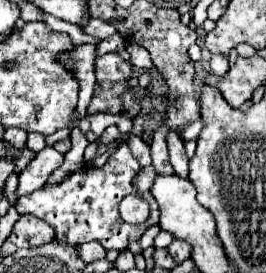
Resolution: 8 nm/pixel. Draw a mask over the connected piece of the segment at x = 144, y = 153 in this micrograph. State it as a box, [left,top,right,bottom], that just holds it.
[128,133,150,167]

